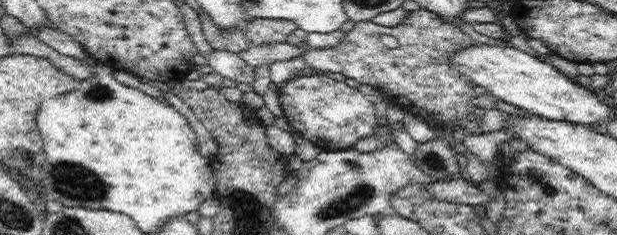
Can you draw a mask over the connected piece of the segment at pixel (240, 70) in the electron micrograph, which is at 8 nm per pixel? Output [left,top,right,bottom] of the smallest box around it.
[206,49,256,86]

